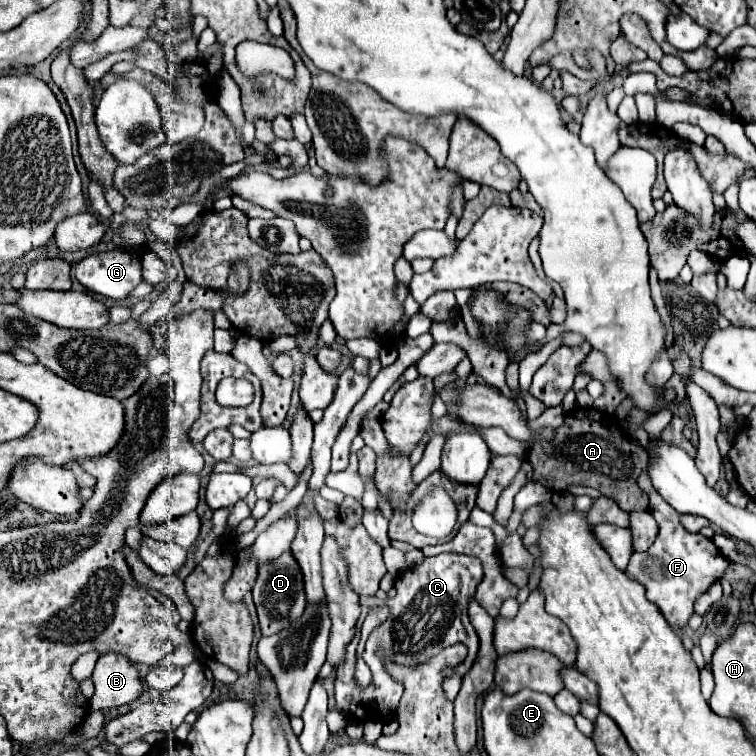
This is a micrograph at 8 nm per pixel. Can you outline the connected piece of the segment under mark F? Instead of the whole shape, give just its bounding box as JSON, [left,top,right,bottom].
[626,493,728,627]

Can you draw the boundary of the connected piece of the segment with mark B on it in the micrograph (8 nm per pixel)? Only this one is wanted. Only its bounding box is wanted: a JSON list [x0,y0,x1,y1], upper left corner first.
[90,653,142,709]

